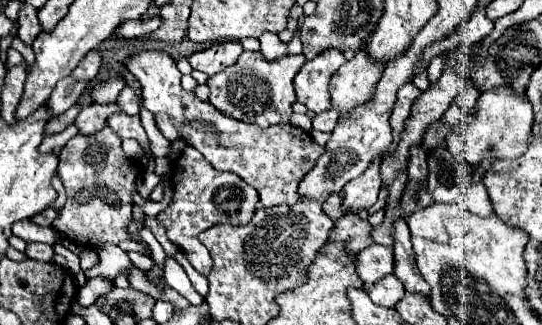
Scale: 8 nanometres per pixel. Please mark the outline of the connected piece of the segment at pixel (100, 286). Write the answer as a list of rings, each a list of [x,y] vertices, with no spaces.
[[[95,277],[95,279],[91,279],[91,303],[95,303],[95,299],[97,299],[99,295],[105,295],[105,293],[111,291],[111,289],[113,289],[113,283],[107,281],[105,277]]]

